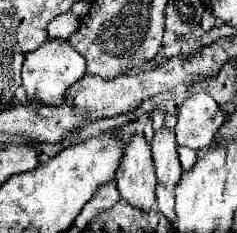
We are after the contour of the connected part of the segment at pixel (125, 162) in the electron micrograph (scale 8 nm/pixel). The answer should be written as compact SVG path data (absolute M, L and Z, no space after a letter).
M133 135L123 151L121 165L115 175L121 199L139 211L155 209L155 167L151 147L143 135Z

